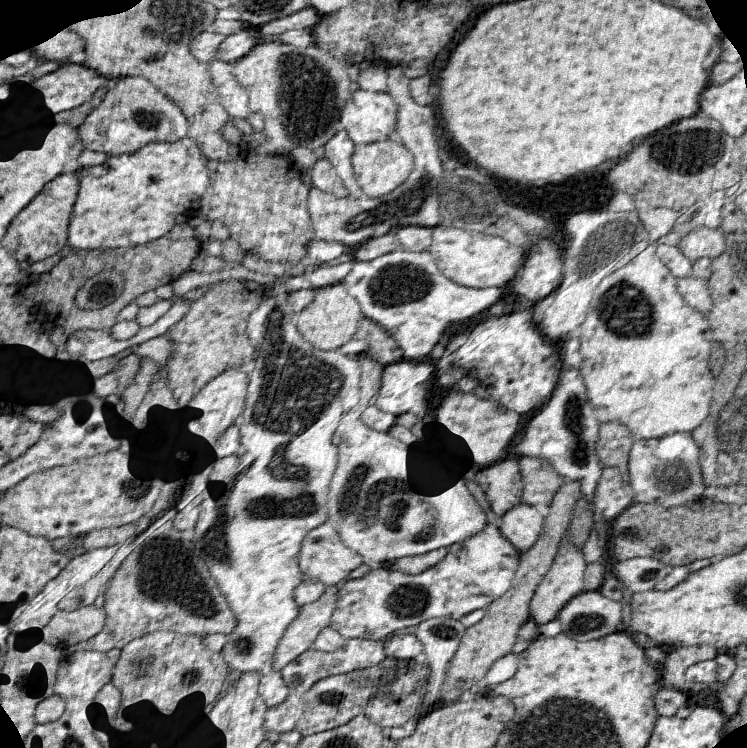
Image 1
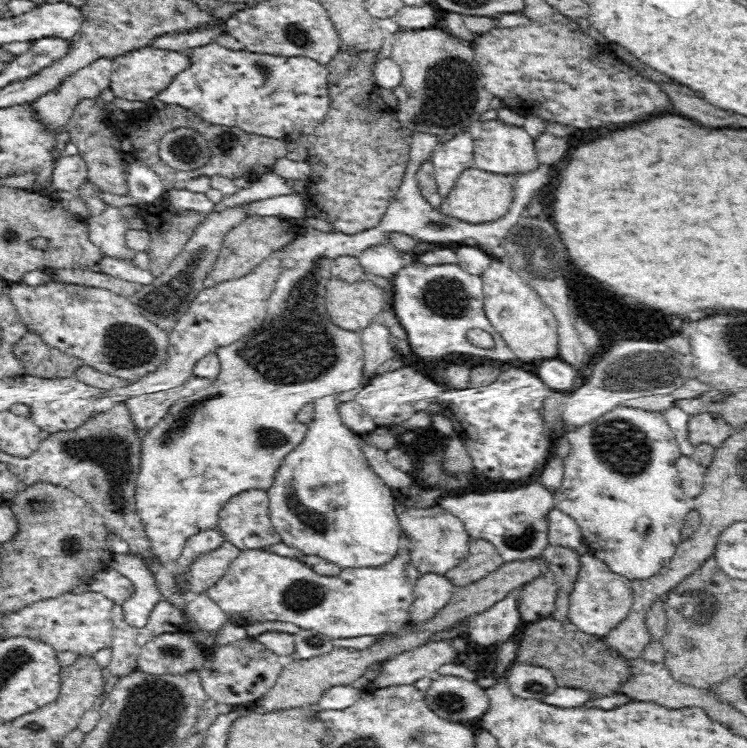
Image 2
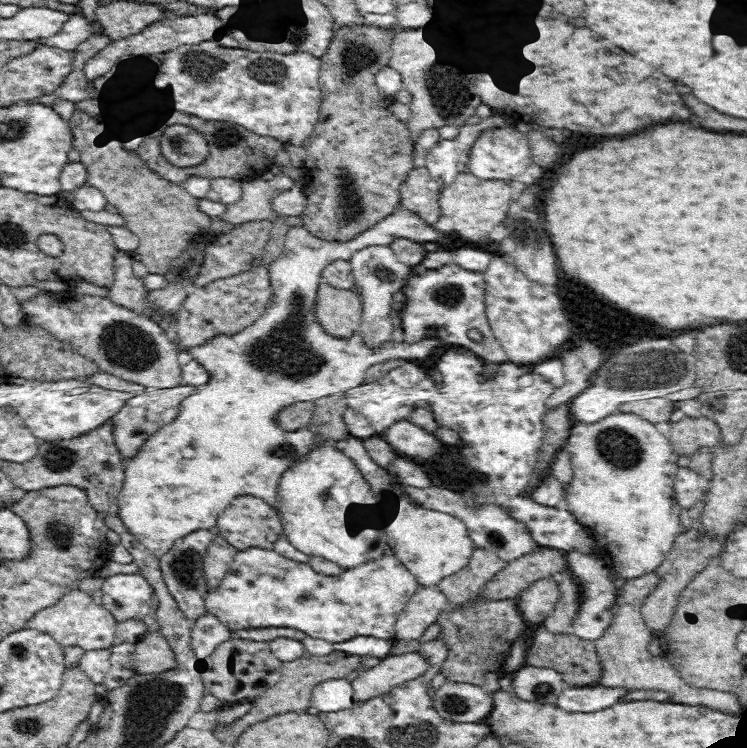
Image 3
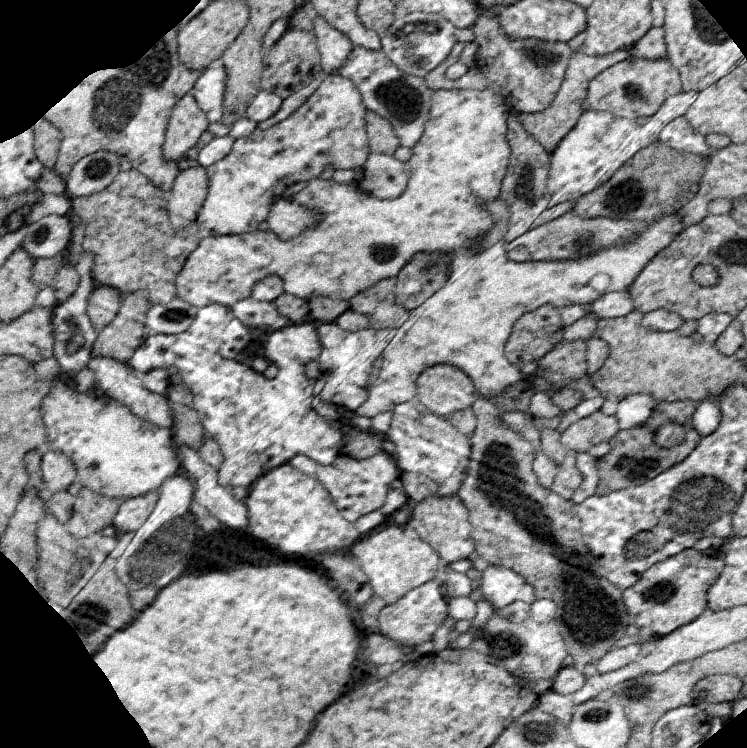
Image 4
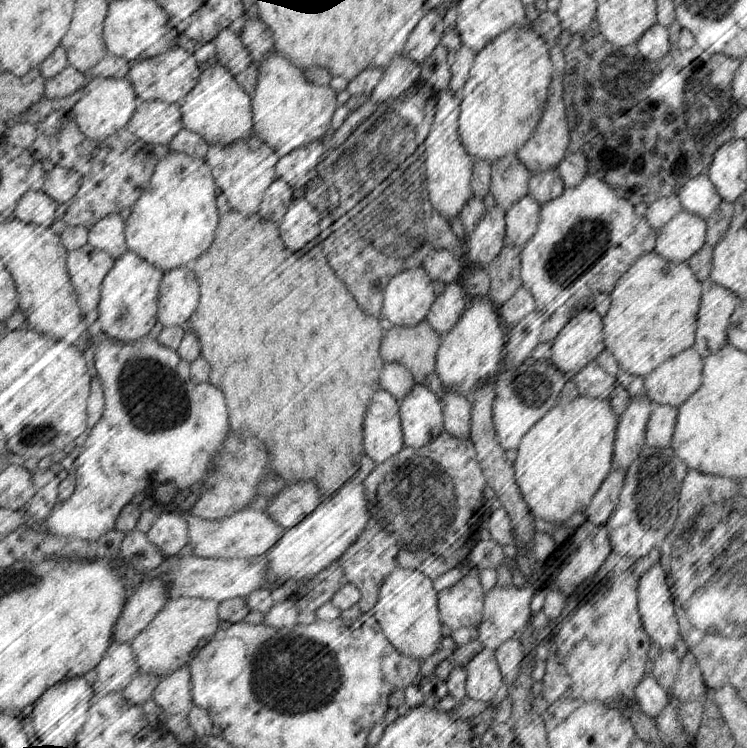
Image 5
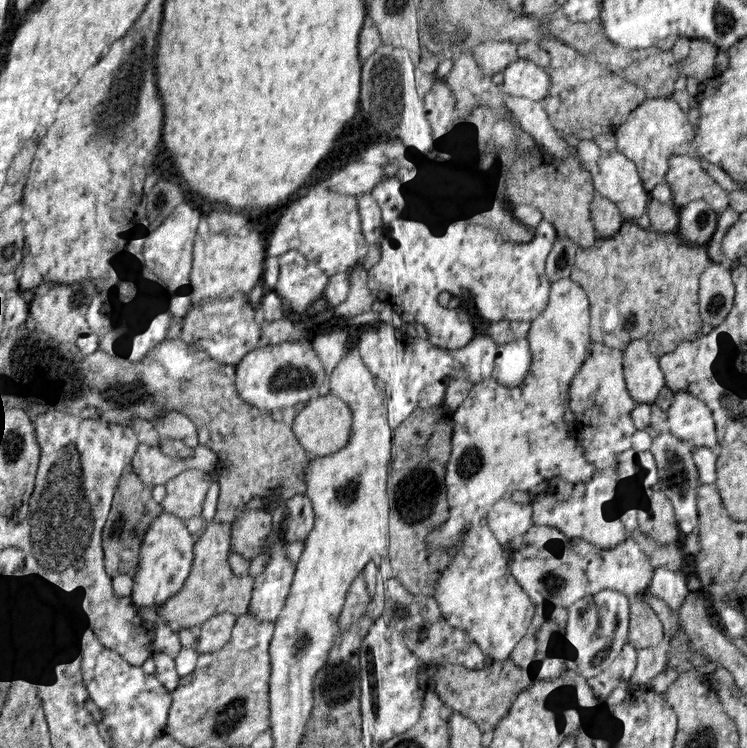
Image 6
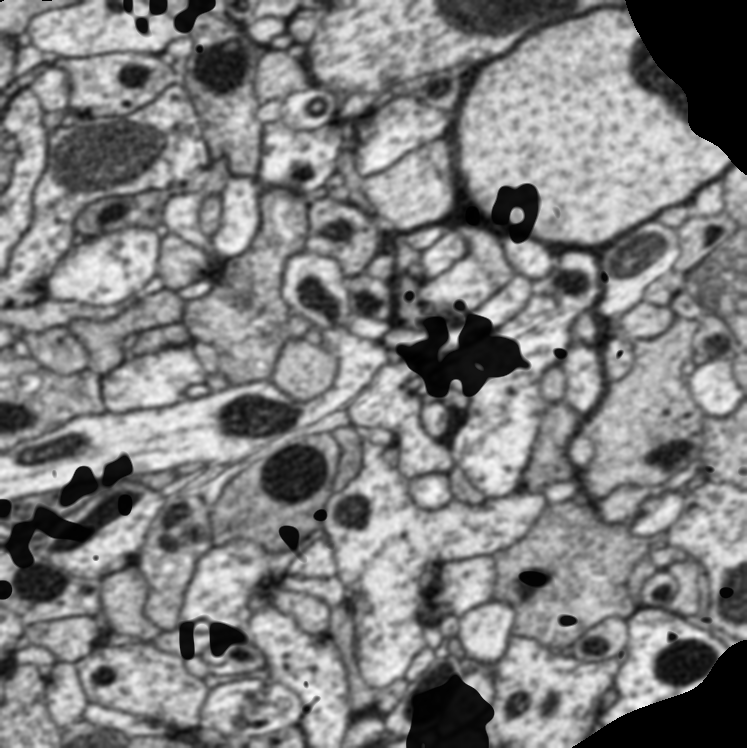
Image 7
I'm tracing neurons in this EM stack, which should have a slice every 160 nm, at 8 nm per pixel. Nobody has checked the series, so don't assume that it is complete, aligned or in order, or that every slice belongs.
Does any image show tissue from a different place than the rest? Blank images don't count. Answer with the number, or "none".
5

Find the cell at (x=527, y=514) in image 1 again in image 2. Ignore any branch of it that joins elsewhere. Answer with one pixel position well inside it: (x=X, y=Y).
(x=433, y=592)

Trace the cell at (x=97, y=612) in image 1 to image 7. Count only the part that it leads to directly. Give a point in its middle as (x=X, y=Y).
(x=38, y=592)

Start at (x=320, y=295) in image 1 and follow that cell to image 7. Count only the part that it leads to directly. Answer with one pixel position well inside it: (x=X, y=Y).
(x=305, y=371)

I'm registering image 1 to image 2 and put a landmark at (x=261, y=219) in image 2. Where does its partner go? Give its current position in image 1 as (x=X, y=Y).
(x=203, y=309)

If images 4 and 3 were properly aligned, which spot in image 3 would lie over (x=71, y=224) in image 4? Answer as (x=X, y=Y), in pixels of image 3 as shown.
(x=516, y=680)

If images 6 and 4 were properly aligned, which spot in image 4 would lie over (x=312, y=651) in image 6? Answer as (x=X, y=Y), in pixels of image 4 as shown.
(x=620, y=233)

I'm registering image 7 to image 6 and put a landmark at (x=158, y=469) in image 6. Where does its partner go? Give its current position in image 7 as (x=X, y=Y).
(x=187, y=226)

